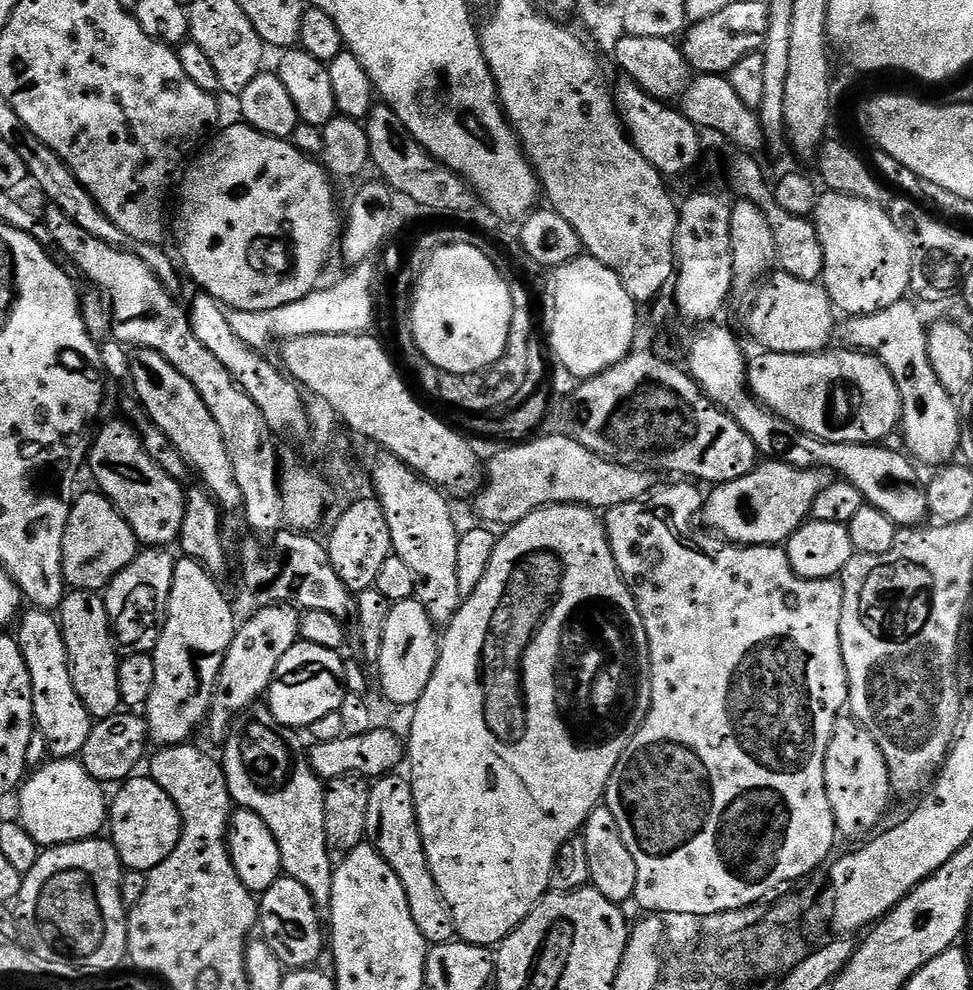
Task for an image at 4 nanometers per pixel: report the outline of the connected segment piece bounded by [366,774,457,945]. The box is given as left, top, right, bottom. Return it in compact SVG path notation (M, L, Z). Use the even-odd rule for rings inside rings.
M385 774L370 787L370 807L366 810L366 840L378 850L378 854L390 865L394 874L398 874L402 890L406 890L406 902L410 902L414 926L418 926L422 938L429 945L445 944L457 939L454 914L450 906L446 906L446 898L442 898L442 890L438 890L434 874L430 874L416 817L411 779L407 775L396 775L400 774Z

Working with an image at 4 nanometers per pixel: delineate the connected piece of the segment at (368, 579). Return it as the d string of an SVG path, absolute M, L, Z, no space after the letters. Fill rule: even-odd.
M365 498L354 502L354 506L350 506L346 514L342 514L342 518L338 518L338 522L331 525L329 532L332 533L326 537L326 547L330 562L345 586L355 594L373 587L378 578L378 570L382 570L382 562L386 562L386 558L393 555L390 526L386 524L386 514L379 500Z

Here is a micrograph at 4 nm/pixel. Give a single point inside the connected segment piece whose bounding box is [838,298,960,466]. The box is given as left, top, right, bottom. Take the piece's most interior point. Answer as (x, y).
(930, 417)

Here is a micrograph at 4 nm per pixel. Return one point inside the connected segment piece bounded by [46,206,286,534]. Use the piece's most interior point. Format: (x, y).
(144, 313)

